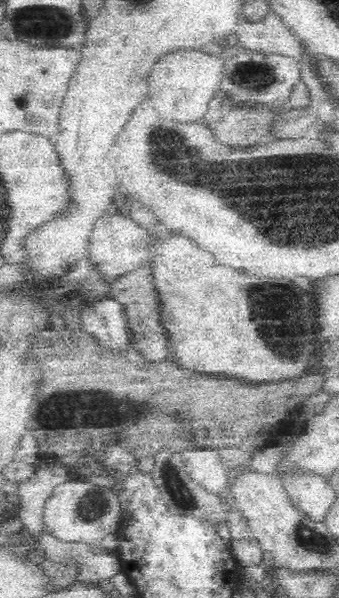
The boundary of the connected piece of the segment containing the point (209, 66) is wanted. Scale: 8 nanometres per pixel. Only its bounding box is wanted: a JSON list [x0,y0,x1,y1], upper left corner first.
[149,50,224,122]

